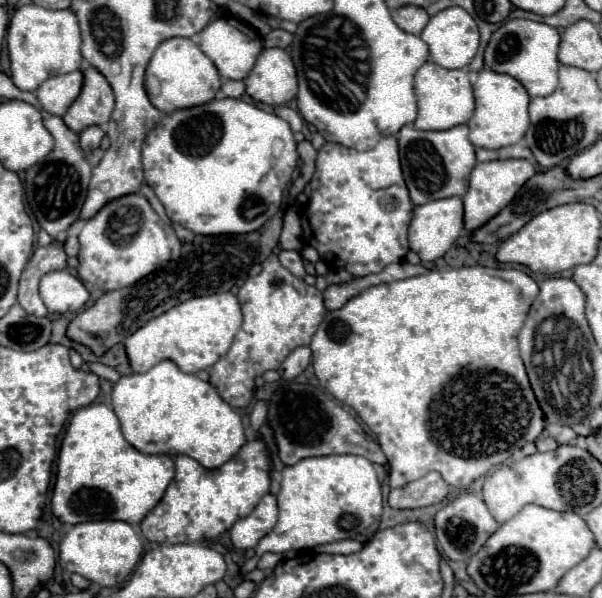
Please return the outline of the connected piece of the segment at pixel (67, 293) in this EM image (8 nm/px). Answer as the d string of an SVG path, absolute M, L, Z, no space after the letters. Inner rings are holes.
M60 270L48 272L40 280L40 298L50 314L64 314L82 310L90 294L82 280L72 276L68 270Z

